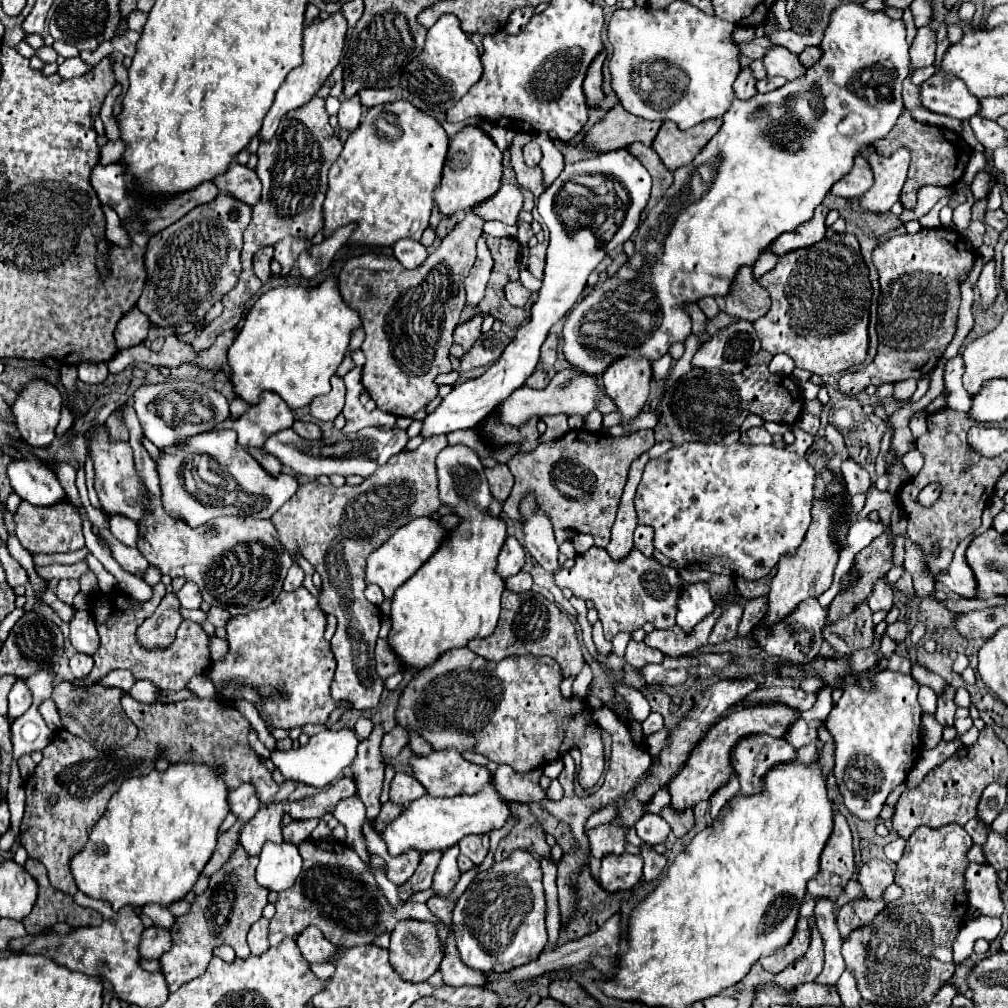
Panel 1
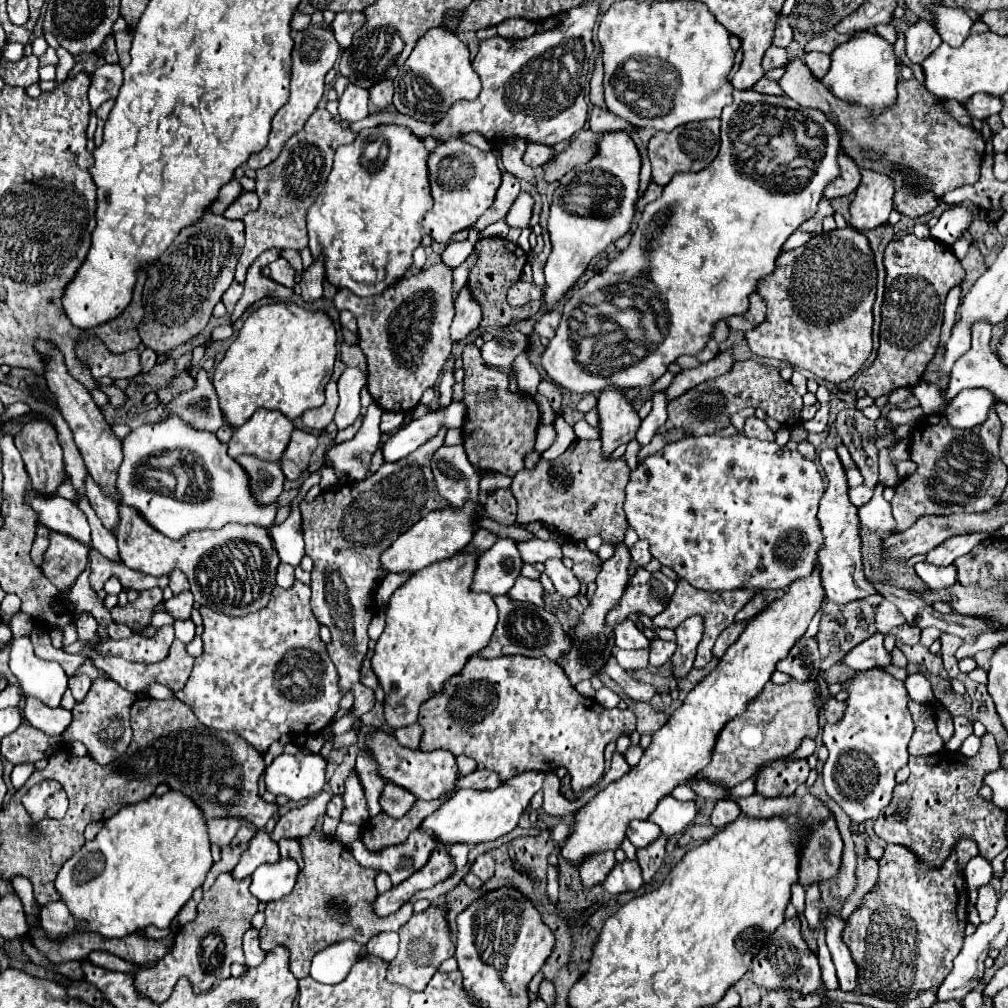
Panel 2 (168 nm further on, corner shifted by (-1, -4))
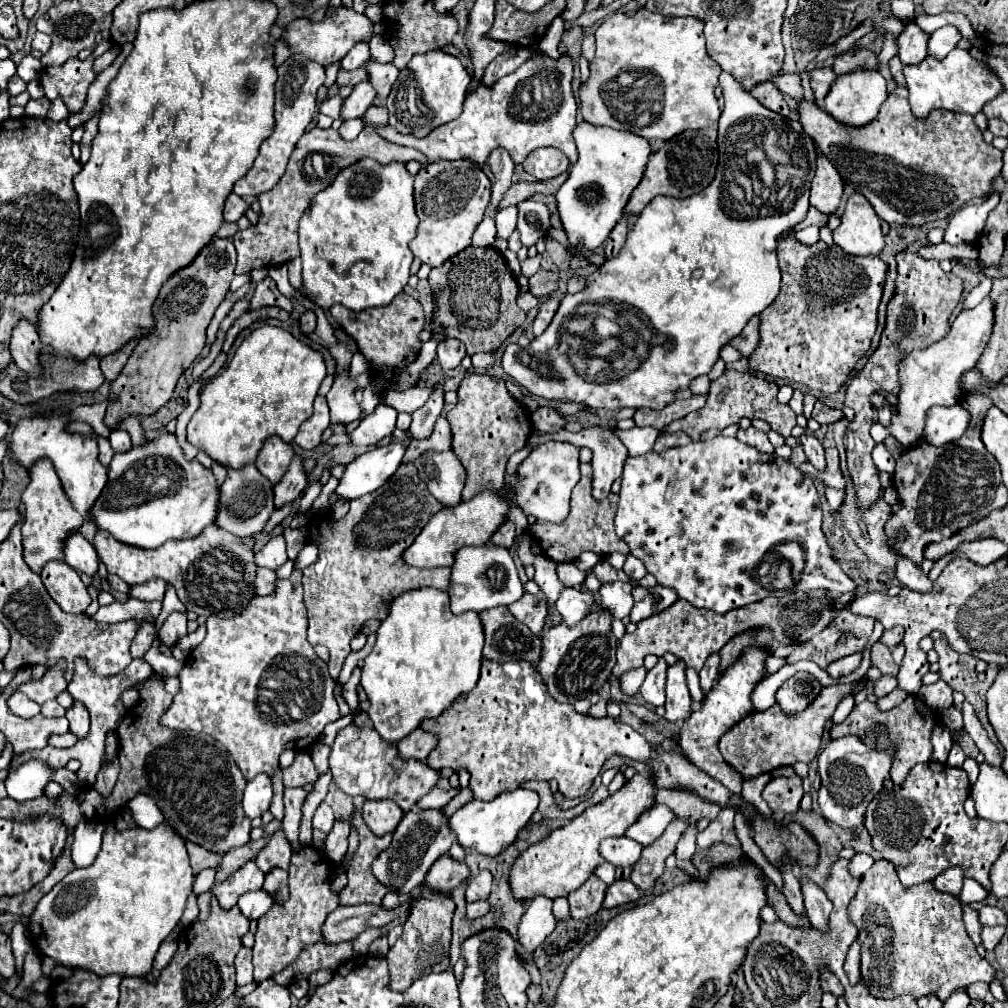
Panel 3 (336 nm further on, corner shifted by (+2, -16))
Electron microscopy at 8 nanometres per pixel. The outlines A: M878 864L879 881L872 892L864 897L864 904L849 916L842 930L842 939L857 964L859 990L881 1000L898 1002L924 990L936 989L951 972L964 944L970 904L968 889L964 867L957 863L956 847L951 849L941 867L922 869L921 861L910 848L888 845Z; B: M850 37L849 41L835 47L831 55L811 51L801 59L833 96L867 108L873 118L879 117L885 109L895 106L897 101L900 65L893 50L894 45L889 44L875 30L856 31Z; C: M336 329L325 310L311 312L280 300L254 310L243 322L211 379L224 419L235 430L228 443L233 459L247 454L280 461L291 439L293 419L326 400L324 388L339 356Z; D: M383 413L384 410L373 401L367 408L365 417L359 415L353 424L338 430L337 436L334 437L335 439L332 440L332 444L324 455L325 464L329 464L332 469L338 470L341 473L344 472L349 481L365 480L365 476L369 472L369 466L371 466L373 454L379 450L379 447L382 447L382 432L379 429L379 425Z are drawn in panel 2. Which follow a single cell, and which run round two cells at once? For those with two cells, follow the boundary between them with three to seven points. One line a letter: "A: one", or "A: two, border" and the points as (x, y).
A: one
B: two, border (830, 55), (830, 63), (822, 79)
C: two, border (292, 421), (280, 410), (259, 407), (248, 419), (234, 429)
D: two, border (364, 417), (360, 427), (353, 436), (332, 443)

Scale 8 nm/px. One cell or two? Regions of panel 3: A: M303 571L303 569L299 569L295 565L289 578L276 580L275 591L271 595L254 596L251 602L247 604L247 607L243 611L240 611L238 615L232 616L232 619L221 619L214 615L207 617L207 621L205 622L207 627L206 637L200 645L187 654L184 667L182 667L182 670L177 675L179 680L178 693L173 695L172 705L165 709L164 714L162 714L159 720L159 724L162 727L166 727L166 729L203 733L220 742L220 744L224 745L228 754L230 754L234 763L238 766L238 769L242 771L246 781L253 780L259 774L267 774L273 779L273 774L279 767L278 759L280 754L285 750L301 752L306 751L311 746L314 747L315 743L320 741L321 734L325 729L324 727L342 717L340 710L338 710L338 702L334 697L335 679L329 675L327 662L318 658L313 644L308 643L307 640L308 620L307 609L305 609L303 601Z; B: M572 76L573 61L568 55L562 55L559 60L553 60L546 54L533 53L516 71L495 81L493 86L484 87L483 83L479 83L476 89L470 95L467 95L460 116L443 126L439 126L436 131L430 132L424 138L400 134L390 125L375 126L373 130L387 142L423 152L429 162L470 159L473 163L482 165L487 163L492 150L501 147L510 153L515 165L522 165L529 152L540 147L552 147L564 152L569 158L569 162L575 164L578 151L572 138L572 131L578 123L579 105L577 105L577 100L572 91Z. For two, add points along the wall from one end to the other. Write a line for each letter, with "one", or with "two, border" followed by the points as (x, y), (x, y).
A: one
B: one

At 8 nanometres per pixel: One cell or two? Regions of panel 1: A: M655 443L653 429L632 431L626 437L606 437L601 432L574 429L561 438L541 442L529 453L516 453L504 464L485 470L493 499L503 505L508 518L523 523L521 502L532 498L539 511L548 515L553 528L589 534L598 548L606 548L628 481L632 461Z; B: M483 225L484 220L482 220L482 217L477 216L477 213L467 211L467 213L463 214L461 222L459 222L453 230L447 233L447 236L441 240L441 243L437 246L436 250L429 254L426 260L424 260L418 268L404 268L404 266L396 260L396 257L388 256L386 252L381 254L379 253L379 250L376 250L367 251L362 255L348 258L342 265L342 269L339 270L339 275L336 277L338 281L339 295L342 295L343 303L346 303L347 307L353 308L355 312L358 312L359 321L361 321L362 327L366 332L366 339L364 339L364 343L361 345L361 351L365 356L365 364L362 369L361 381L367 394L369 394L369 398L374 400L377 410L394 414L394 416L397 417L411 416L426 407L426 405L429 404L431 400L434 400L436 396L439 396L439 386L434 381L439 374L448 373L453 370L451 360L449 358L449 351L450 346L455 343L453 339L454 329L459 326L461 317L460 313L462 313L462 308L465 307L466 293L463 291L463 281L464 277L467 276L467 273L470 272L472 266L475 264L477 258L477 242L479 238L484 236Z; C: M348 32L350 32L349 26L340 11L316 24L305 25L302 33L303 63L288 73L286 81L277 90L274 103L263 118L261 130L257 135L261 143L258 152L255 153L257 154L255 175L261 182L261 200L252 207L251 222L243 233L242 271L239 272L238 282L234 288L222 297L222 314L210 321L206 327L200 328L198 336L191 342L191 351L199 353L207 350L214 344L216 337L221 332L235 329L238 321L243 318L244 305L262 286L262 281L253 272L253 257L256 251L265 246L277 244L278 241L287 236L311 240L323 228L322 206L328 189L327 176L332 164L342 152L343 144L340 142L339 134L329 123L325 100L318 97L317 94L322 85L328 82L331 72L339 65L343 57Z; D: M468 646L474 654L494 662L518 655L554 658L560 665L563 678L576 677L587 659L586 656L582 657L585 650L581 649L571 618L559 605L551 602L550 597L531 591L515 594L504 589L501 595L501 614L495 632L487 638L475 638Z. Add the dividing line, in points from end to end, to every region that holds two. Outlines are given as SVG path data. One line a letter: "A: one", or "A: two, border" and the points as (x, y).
A: two, border (505, 465), (514, 478), (514, 483), (503, 504)
B: one
C: two, border (316, 96), (307, 103), (289, 111), (279, 121), (272, 138), (267, 142), (261, 142)
D: one

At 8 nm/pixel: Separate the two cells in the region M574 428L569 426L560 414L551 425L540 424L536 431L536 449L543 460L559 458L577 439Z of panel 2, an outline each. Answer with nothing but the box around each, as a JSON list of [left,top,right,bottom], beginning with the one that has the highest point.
[[541,414,577,460],[536,424,556,452]]

